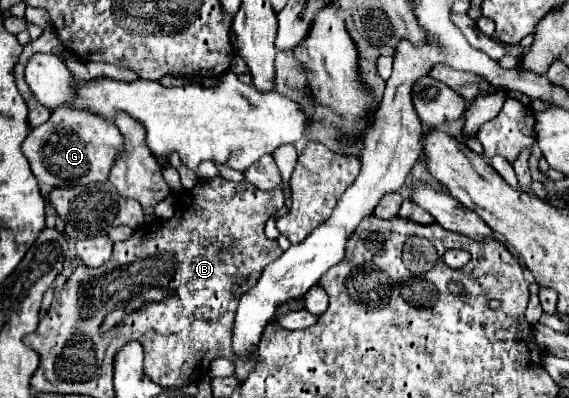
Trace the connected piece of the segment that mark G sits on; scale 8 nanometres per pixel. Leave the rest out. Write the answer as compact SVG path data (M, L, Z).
M54 109L50 119L32 129L22 145L26 159L32 165L36 179L48 187L70 187L76 185L80 177L86 177L90 183L104 183L110 177L110 171L124 149L124 137L118 127L92 117L92 113L78 109Z

